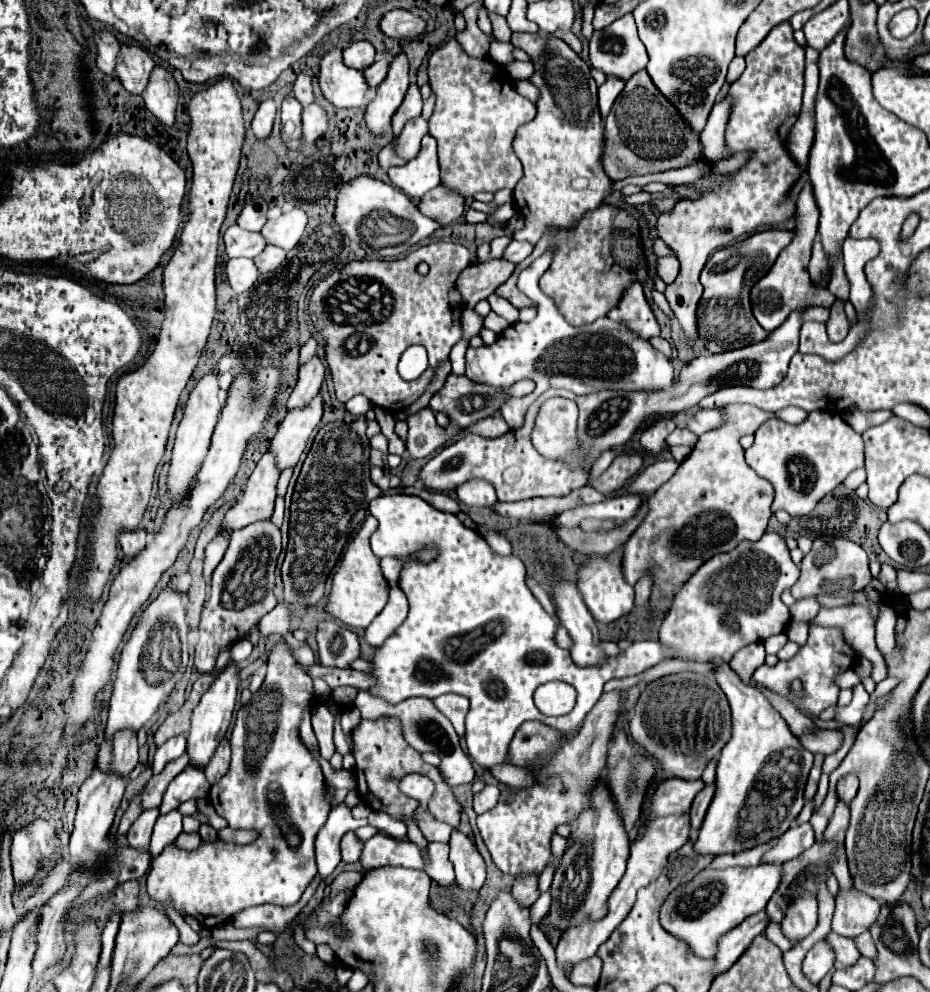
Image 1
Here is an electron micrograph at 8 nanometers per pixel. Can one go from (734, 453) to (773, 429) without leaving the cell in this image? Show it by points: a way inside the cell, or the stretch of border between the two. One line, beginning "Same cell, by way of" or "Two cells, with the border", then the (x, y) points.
Two cells, with the border (745, 450), (745, 461), (748, 463), (748, 466), (755, 470), (756, 474), (769, 480), (774, 487), (775, 498), (771, 505), (773, 516)

